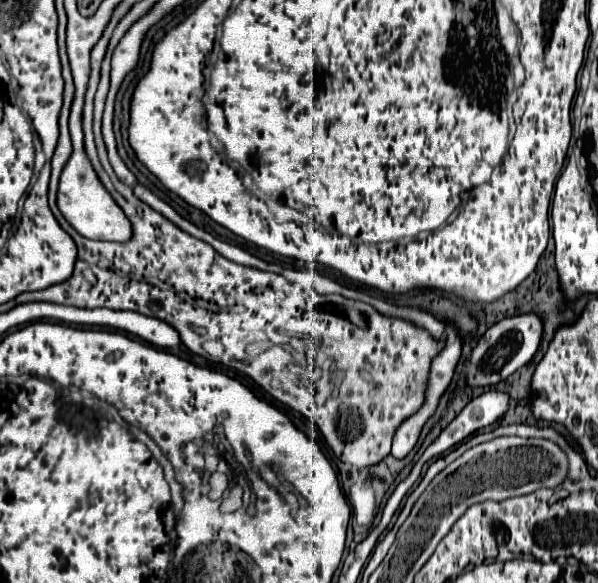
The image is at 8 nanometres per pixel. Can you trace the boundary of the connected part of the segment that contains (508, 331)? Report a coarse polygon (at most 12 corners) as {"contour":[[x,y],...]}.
{"contour":[[542,321],[494,323],[466,361],[466,385],[512,375],[538,351]]}

